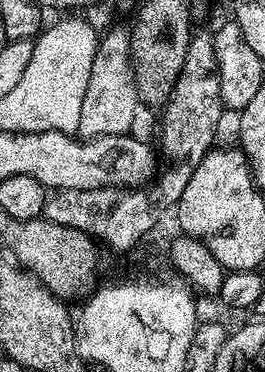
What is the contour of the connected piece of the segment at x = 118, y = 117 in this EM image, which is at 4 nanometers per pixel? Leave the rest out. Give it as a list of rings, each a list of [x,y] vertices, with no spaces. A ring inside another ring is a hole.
[[[115,27],[102,32],[98,40],[96,56],[90,70],[89,85],[81,101],[81,121],[78,134],[84,139],[96,139],[99,135],[125,135],[132,130],[135,114],[141,108],[141,100],[135,88],[135,74],[131,64],[131,31]]]

